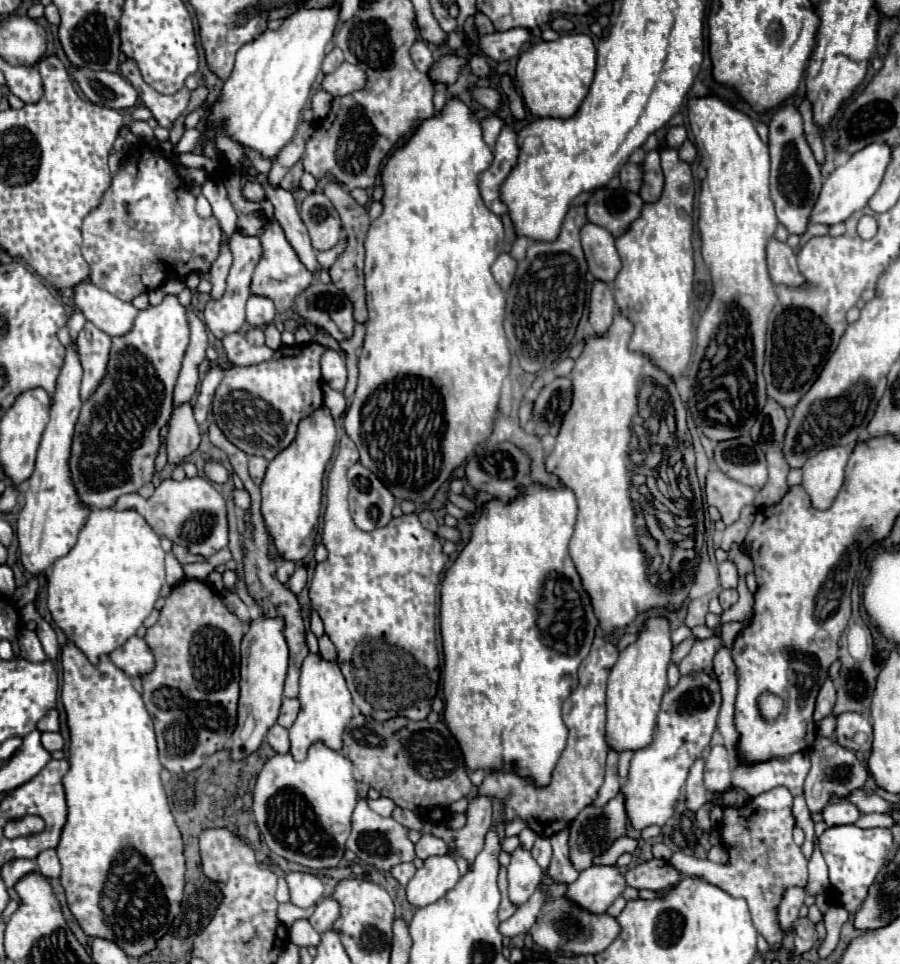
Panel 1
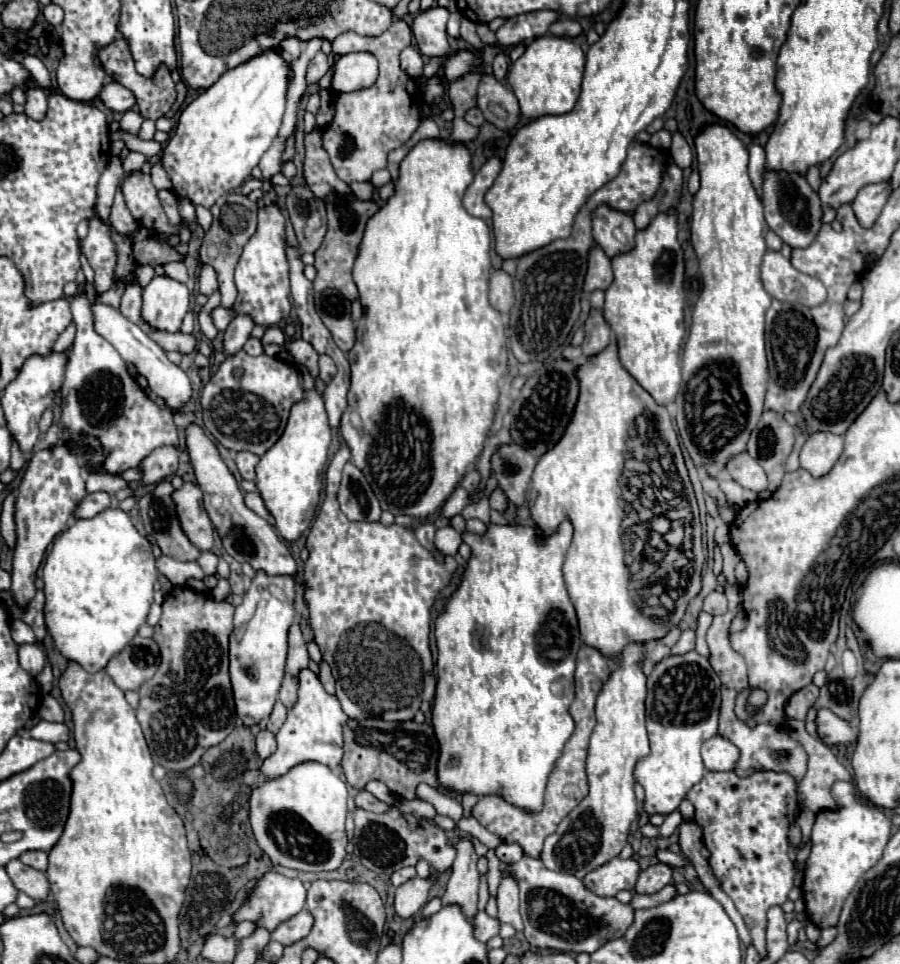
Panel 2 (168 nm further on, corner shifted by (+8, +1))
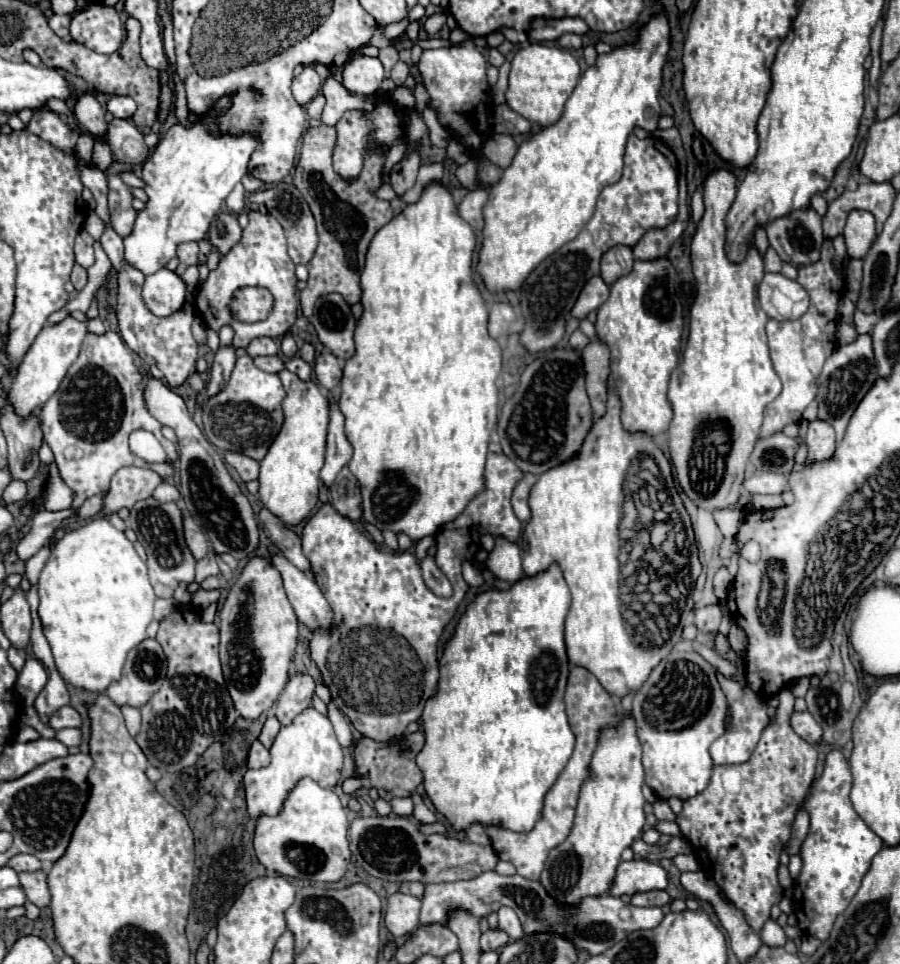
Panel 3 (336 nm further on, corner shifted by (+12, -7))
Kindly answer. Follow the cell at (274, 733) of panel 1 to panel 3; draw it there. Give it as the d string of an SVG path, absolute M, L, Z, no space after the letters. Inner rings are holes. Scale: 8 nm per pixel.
M259 740L253 742L249 756L247 756L247 766L249 768L263 768L267 764L269 764L269 750Z

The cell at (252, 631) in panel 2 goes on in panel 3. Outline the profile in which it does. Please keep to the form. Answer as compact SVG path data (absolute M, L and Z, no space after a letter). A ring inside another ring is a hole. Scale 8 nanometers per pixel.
M253 556L231 586L219 610L221 666L227 690L243 718L259 718L287 684L297 648L297 616L283 590L283 578L269 558Z

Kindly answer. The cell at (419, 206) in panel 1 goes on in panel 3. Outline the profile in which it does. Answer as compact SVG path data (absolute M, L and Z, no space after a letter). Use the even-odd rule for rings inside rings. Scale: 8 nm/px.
M433 184L423 190L421 200L417 204L409 204L397 218L393 218L387 226L383 226L375 234L367 252L365 270L361 276L363 316L357 322L357 330L355 330L357 352L353 358L345 362L343 378L339 384L341 386L339 410L345 416L345 434L353 446L353 458L349 462L349 470L361 484L363 522L371 522L381 532L383 530L391 530L395 534L403 532L413 542L421 540L423 536L435 536L441 526L445 526L447 522L453 522L465 510L465 506L485 490L487 444L499 414L497 378L501 374L501 348L497 340L493 340L487 334L487 308L471 276L473 248L475 248L475 234L471 226L465 220L461 220L461 216L457 214L453 196L449 194L447 188Z

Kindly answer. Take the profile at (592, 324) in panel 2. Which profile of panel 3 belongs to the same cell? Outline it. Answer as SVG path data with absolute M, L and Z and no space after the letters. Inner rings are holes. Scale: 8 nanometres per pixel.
M593 340L583 348L583 364L587 378L587 394L591 400L591 408L597 418L605 414L607 392L609 392L609 350L603 342Z

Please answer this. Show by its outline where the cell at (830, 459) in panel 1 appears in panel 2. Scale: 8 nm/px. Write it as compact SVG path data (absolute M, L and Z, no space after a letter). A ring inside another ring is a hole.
M827 432L811 434L801 448L801 468L807 470L813 478L821 478L835 466L837 458L843 452L843 438Z

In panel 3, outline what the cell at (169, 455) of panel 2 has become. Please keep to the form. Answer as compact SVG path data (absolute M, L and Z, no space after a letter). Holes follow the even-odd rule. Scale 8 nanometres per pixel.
M121 468L113 474L109 490L103 498L103 516L111 516L121 508L133 508L135 502L149 498L157 484L161 484L161 476L147 468Z

